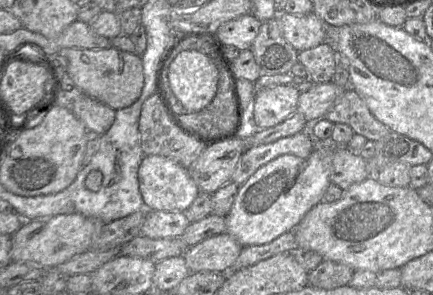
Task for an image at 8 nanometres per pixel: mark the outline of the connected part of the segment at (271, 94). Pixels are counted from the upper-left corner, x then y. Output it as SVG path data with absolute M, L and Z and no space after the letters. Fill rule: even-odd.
M277 85L255 91L250 107L250 128L267 129L297 112L301 92L294 85Z

